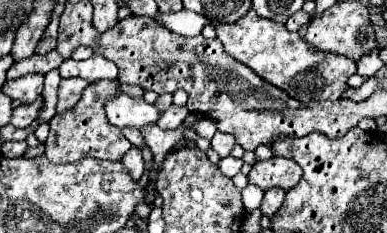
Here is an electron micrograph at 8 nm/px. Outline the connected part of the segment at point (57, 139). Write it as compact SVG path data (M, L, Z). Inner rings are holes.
M97 81L91 83L81 101L67 113L55 115L49 121L49 137L45 141L45 157L51 163L75 163L83 157L95 157L95 159L109 159L109 161L121 161L123 155L131 149L131 143L123 137L121 129L113 127L105 119L105 101L113 97L119 91L117 81Z

